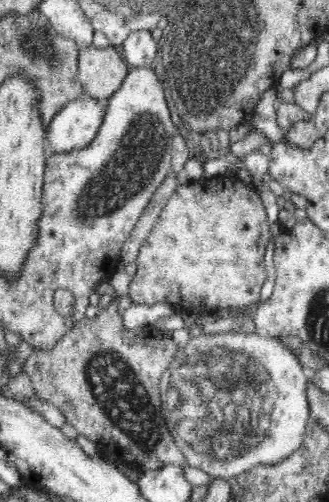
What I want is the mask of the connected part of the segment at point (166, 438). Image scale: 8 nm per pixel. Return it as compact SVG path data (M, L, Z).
M110 304L107 310L99 312L94 318L87 319L84 317L80 321L73 323L73 326L60 338L59 346L54 350L43 350L43 352L33 352L30 354L22 370L28 374L30 378L30 384L34 392L43 398L45 401L49 401L51 404L55 405L62 412L65 418L67 418L67 424L75 426L78 434L83 434L93 440L97 444L97 452L99 454L114 463L121 461L137 470L155 470L160 469L165 465L185 465L183 453L175 444L173 436L170 434L169 429L167 428L167 423L162 411L162 404L160 398L160 385L163 383L163 378L167 373L168 366L172 363L173 358L176 357L178 353L177 344L175 340L169 338L163 338L161 334L159 336L151 336L151 334L139 334L139 332L131 332L129 329L123 328L123 322L121 322L121 316L117 314L115 310L115 304Z

